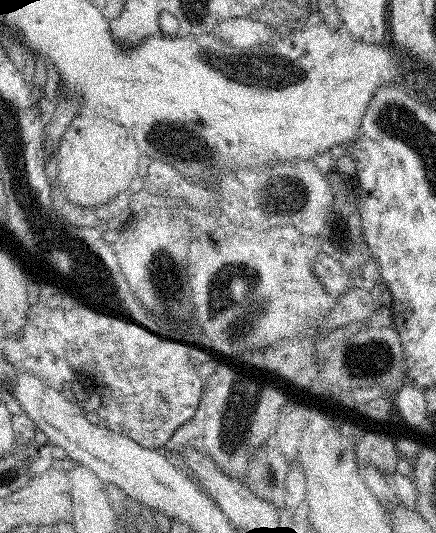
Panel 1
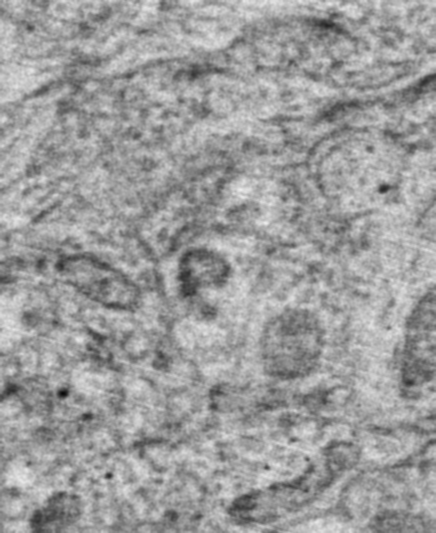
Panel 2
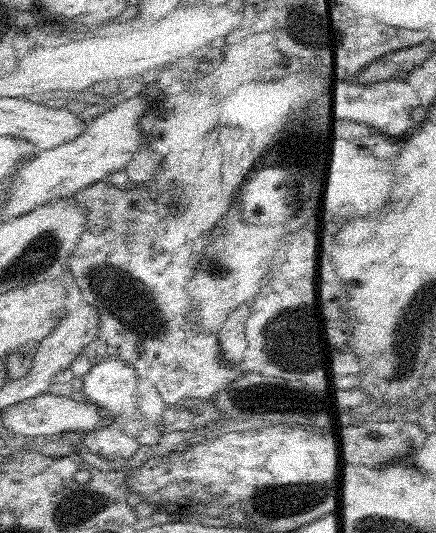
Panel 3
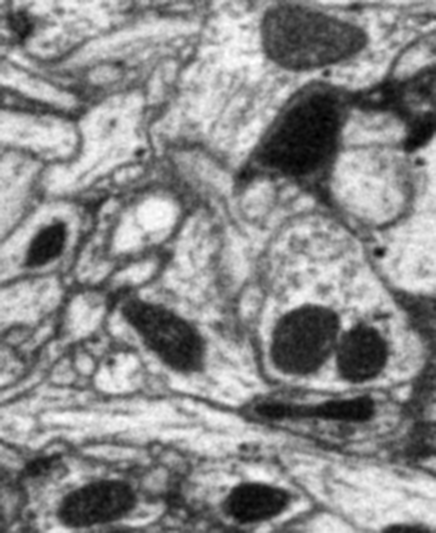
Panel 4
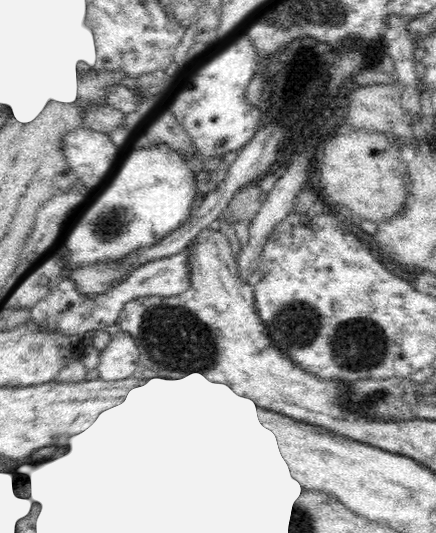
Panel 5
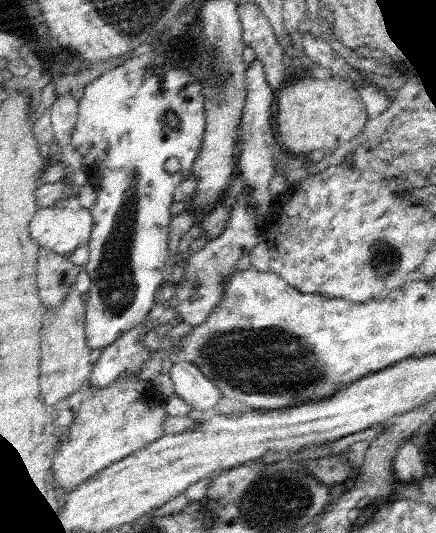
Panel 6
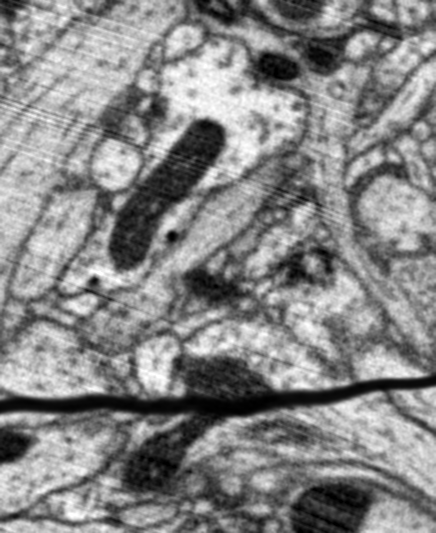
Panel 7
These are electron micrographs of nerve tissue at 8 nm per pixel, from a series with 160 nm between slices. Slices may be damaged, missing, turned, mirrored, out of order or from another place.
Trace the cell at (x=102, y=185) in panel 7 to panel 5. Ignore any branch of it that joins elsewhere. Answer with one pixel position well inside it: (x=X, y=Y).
(x=90, y=152)

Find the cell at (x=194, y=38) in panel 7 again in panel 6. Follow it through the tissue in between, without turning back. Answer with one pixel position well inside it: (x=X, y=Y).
(x=64, y=115)

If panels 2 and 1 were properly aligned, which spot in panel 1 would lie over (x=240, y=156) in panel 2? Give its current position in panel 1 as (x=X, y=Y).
(x=101, y=286)

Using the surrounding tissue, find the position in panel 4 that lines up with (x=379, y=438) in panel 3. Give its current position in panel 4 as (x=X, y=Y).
(x=405, y=440)

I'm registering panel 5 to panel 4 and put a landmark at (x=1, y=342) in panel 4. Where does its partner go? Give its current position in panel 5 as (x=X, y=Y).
(x=0, y=339)

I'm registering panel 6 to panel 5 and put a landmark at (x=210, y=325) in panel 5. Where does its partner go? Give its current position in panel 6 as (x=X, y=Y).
(x=256, y=332)

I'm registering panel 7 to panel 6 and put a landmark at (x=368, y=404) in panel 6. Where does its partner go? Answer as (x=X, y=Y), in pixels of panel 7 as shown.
(x=268, y=432)

